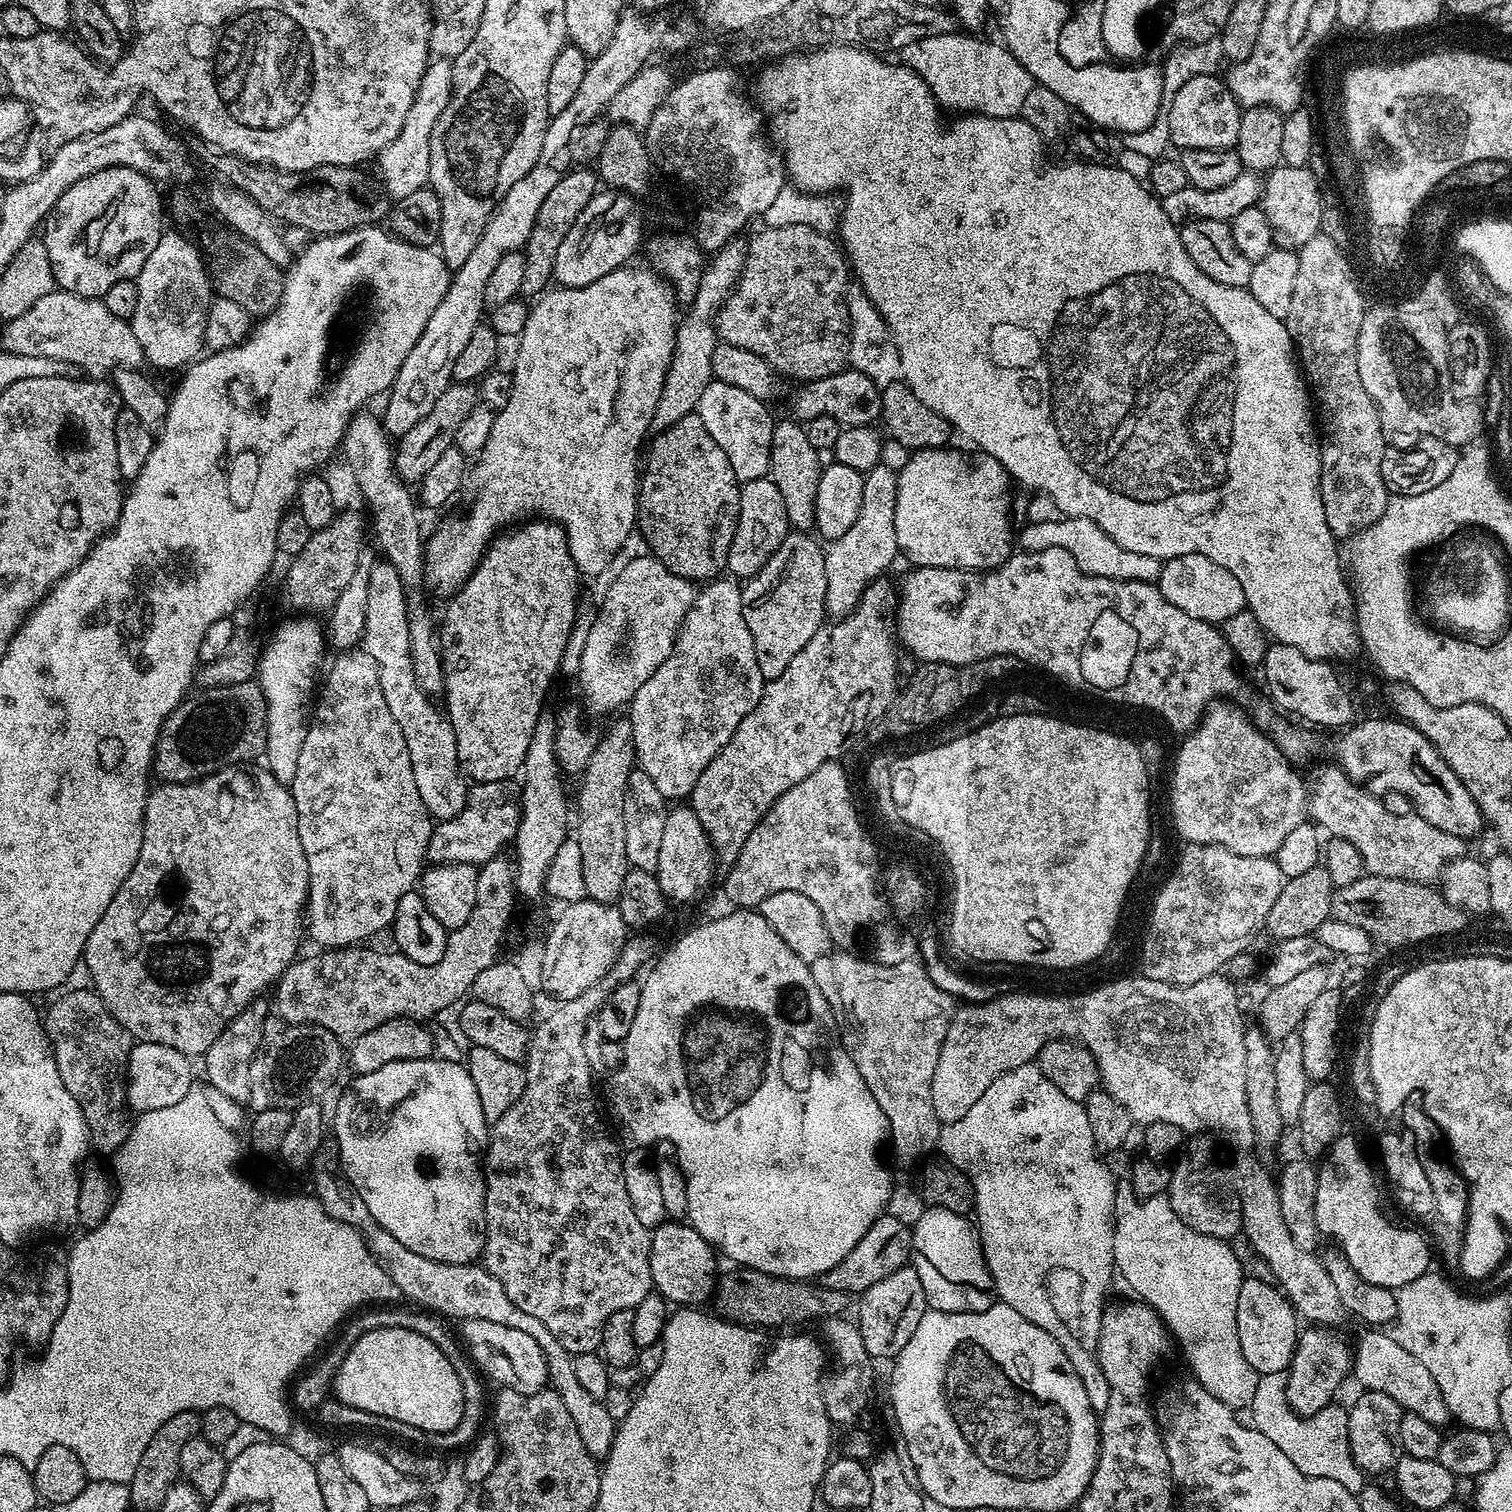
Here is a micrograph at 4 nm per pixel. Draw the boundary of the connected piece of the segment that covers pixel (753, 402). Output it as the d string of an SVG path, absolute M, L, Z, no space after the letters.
M713 379L702 391L701 400L695 408L695 415L702 418L702 426L722 446L726 458L730 458L730 470L734 470L737 481L763 480L769 475L772 467L772 425L774 416L768 413L769 405L730 386L726 382Z

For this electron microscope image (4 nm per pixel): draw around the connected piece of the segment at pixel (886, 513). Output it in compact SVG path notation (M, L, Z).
M882 463L864 473L862 486L862 510L854 518L854 526L842 534L842 538L831 541L824 552L826 562L825 613L829 617L848 616L860 605L860 596L868 585L881 579L884 572L895 562L900 547L894 534L894 506L898 502L898 472Z

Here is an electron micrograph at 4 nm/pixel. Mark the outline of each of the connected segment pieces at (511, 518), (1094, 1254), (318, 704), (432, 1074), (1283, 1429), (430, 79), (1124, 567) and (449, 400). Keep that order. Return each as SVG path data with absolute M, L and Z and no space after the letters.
M625 266L605 274L603 278L598 278L598 282L590 282L590 286L553 287L545 291L529 307L526 326L518 338L517 344L520 345L516 348L516 365L510 368L512 389L509 398L506 406L502 406L500 411L496 412L494 427L490 429L490 438L486 438L486 446L481 450L470 472L470 484L476 487L476 497L473 498L472 505L469 506L465 516L442 525L432 537L427 537L424 549L424 582L429 593L432 591L444 596L443 598L451 597L452 593L458 591L468 581L470 574L484 556L484 551L496 539L498 533L529 518L543 518L558 522L564 527L570 546L570 556L574 558L577 572L585 577L596 576L599 572L606 571L608 563L619 554L620 547L627 542L628 535L634 532L637 527L636 494L638 491L636 458L639 454L641 457L640 446L644 442L644 435L650 432L655 407L658 406L659 395L662 394L663 383L666 382L667 370L674 354L678 312L676 314L674 293L667 280L657 275L651 267L632 267Z
M1023 1064L1018 1070L1003 1072L994 1082L990 1082L986 1094L958 1118L958 1122L950 1122L943 1125L940 1130L939 1153L943 1159L949 1160L955 1168L961 1168L970 1178L976 1195L976 1207L974 1209L974 1223L980 1233L980 1244L984 1247L984 1257L988 1263L988 1269L992 1275L992 1282L996 1289L999 1303L1010 1306L1022 1314L1034 1326L1046 1330L1058 1346L1070 1358L1070 1366L1074 1366L1074 1374L1082 1378L1082 1387L1090 1398L1090 1406L1100 1414L1103 1413L1106 1402L1110 1402L1110 1382L1106 1382L1106 1374L1102 1374L1102 1366L1098 1358L1098 1338L1102 1326L1102 1314L1106 1307L1104 1295L1114 1280L1114 1226L1116 1225L1116 1190L1118 1181L1112 1177L1112 1172L1103 1164L1101 1153L1097 1151L1094 1137L1091 1134L1089 1119L1084 1109L1084 1104L1074 1098L1066 1098L1046 1074L1035 1064Z
M357 646L339 653L340 656L332 664L332 669L328 672L328 677L323 677L322 687L318 692L318 699L314 704L314 711L310 716L308 733L306 734L306 742L302 742L302 754L298 754L298 770L294 774L290 785L290 791L294 798L294 806L298 810L298 838L302 838L302 850L306 854L306 862L308 863L308 903L306 905L306 932L312 935L312 940L324 950L333 948L347 948L349 946L359 945L361 942L368 942L371 936L376 936L380 931L387 929L392 923L394 914L398 910L398 902L402 898L402 894L413 891L417 887L422 869L426 864L428 854L428 843L430 842L430 834L434 827L432 815L426 810L426 806L422 802L422 794L418 794L418 785L414 782L414 766L410 766L410 750L406 750L406 738L402 738L402 730L398 730L398 722L394 722L394 714L390 714L390 706L386 706L386 698L382 698L382 686L378 682L378 666L374 662L374 658L370 658L370 654L365 652L363 647Z
M429 1058L418 1061L392 1061L373 1073L362 1073L355 1077L352 1085L344 1092L344 1097L336 1104L336 1117L331 1117L330 1124L336 1127L334 1139L336 1149L340 1152L338 1161L342 1169L343 1179L352 1185L352 1189L366 1202L366 1210L378 1223L402 1246L414 1250L414 1254L422 1254L431 1260L447 1264L475 1264L484 1254L484 1173L482 1157L490 1139L490 1121L482 1114L482 1102L478 1102L478 1090L474 1090L474 1082L470 1078L467 1067L463 1063L455 1064L452 1060L436 1060Z
M1285 1372L1257 1377L1254 1398L1248 1407L1249 1413L1252 1412L1251 1425L1265 1434L1274 1446L1278 1446L1300 1473L1310 1477L1331 1478L1341 1483L1346 1490L1359 1495L1366 1485L1366 1476L1350 1454L1347 1409L1331 1404L1317 1414L1300 1417L1289 1406L1287 1389L1288 1377Z
M448 58L433 59L424 71L424 77L418 86L418 94L414 98L414 106L410 106L410 114L406 114L406 122L402 126L398 138L394 138L394 142L390 142L390 146L383 148L378 157L378 163L380 163L379 179L384 179L384 184L388 187L388 190L386 189L387 195L393 201L406 198L406 194L414 194L414 190L423 188L428 184L428 175L430 174L430 133L434 130L434 122L438 118L438 114L442 114L442 110L446 110L446 102L450 102L451 93L452 60Z
M1065 516L1060 521L1028 522L1019 529L1018 544L1025 552L1041 552L1047 548L1066 550L1078 562L1080 569L1088 576L1105 576L1115 580L1146 580L1159 577L1161 561L1150 558L1146 554L1134 554L1134 550L1126 550L1106 534L1094 522L1081 516Z
M454 382L434 402L430 414L418 422L418 426L410 426L406 434L402 434L394 444L394 459L396 462L396 474L409 486L419 485L420 479L426 474L426 470L431 470L434 462L438 462L438 457L448 448L453 447L458 434L458 426L462 426L462 421L466 419L466 414L474 410L478 402L478 388L472 382Z

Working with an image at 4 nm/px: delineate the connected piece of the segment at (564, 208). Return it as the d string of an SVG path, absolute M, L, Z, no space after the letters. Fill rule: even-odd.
M576 168L573 172L565 171L558 186L554 186L554 190L546 194L546 202L542 202L542 210L538 214L534 230L523 249L526 258L526 274L522 278L520 291L525 297L539 297L553 283L552 271L554 270L554 258L558 258L558 249L562 246L566 234L570 234L570 226L574 226L580 211L588 205L590 198L596 195L597 191L597 173L593 169L591 172L588 168Z

